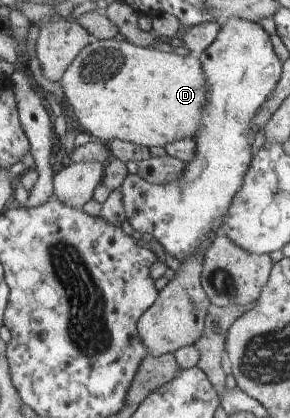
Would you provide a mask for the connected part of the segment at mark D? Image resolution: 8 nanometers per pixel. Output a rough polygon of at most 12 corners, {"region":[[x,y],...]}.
{"region":[[93,39],[60,81],[80,130],[197,137],[199,55]]}

